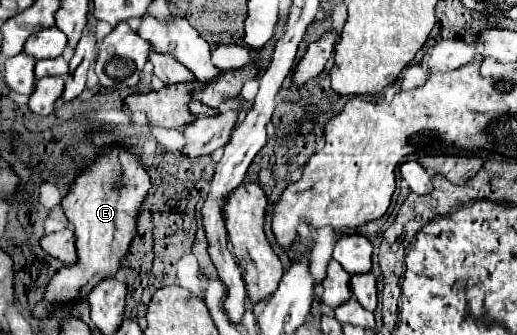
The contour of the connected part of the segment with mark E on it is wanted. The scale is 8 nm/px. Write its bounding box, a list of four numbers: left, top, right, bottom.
[32,146,150,318]

